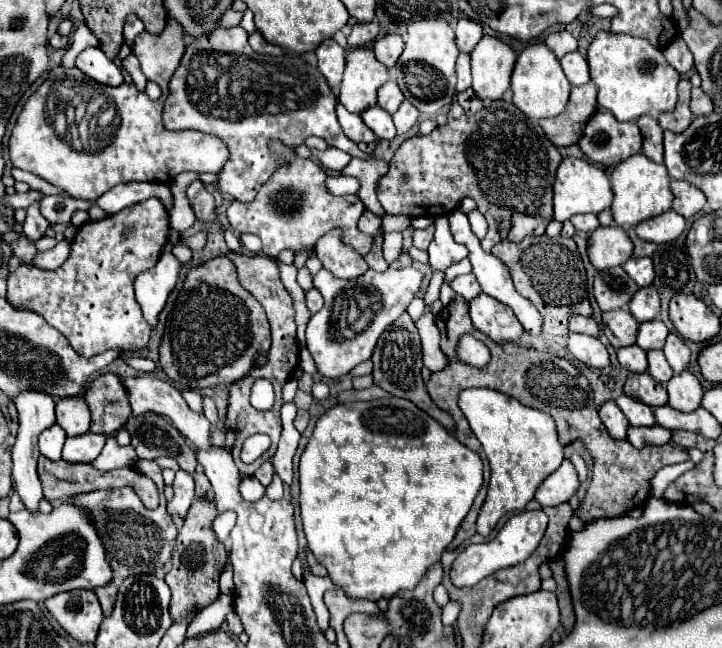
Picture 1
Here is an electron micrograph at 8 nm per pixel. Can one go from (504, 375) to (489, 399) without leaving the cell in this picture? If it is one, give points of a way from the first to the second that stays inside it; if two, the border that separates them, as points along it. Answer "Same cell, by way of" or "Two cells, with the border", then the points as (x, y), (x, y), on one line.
Two cells, with the border (463, 393), (469, 388), (491, 388), (491, 390), (496, 390), (516, 398), (520, 403)

